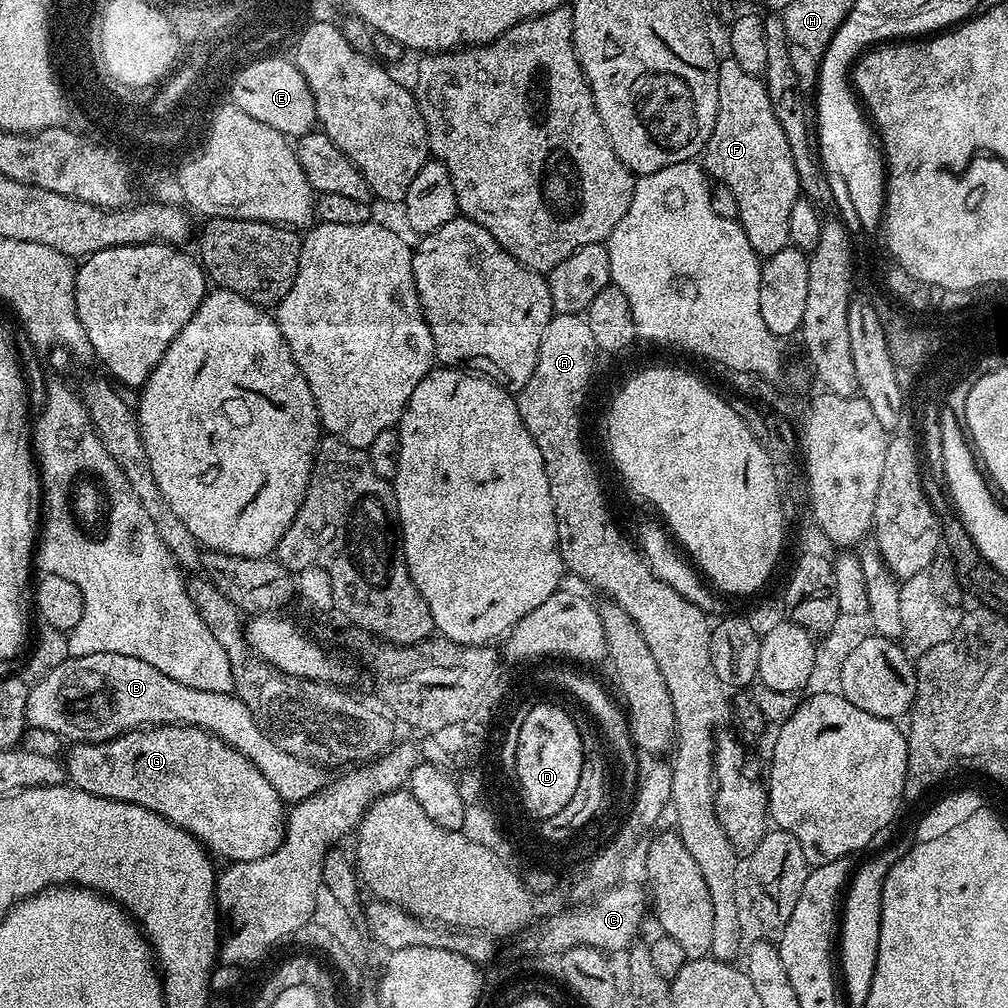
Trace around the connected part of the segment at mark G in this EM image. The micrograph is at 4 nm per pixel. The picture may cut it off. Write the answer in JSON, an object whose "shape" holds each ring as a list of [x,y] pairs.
{"shape":[[[161,724],[123,732],[113,740],[99,740],[96,744],[76,742],[69,748],[72,749],[66,759],[66,776],[71,787],[102,798],[142,806],[186,830],[209,853],[225,856],[225,861],[261,860],[278,850],[284,841],[286,804],[274,786],[262,778],[260,771],[241,752],[201,728],[192,728],[189,724]]]}

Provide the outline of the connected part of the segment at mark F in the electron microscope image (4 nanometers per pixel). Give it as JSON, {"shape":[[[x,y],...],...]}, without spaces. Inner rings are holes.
{"shape":[[[730,58],[720,60],[718,114],[702,164],[713,181],[725,184],[734,194],[739,222],[757,256],[777,256],[789,247],[790,209],[802,196],[790,145],[775,117],[764,80],[746,74]]]}

